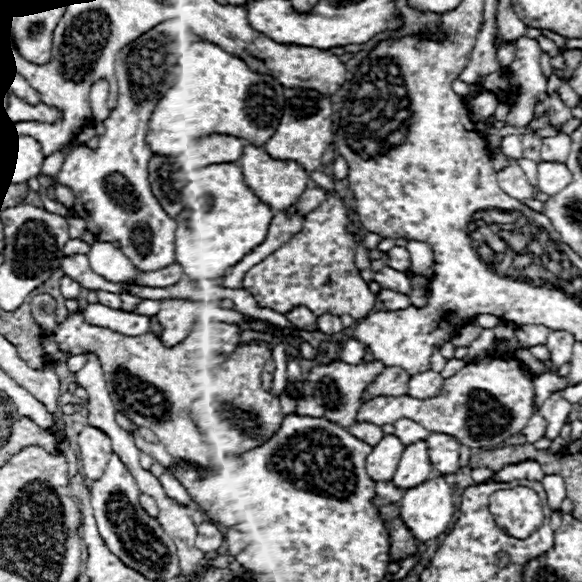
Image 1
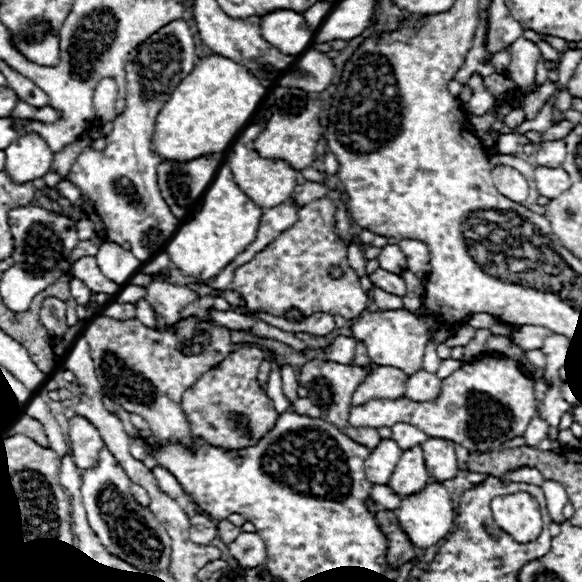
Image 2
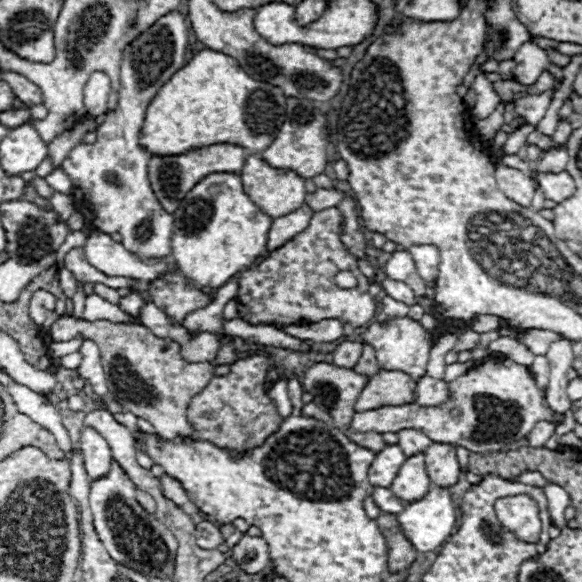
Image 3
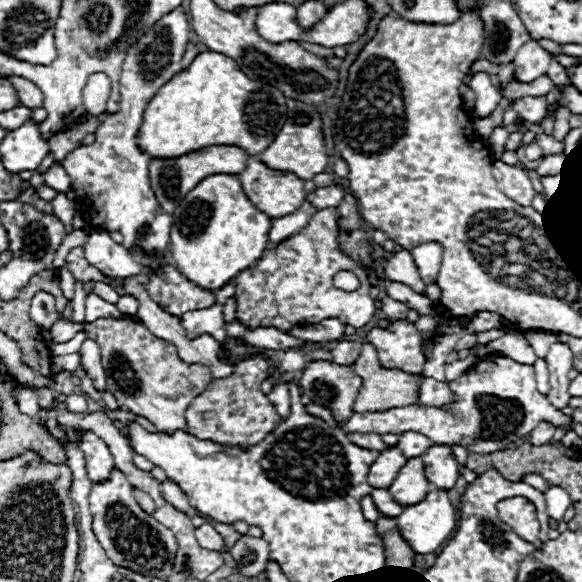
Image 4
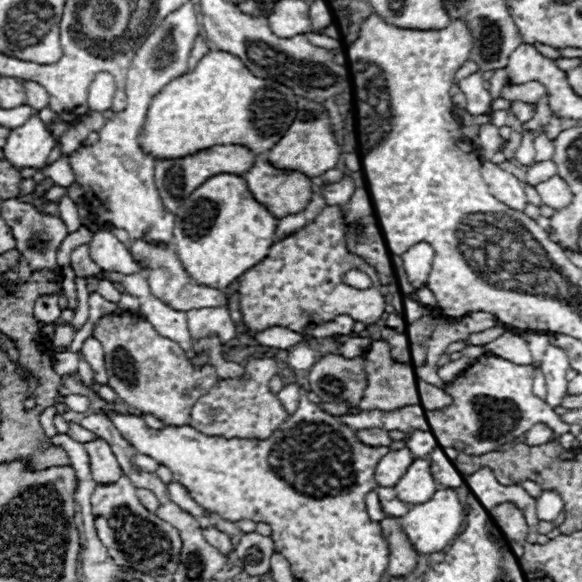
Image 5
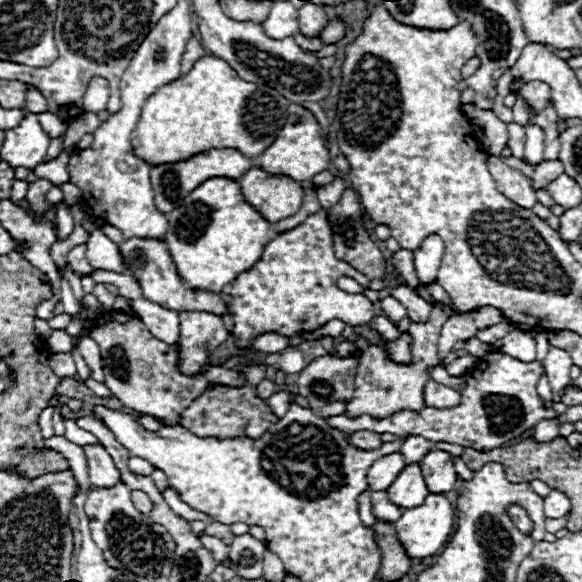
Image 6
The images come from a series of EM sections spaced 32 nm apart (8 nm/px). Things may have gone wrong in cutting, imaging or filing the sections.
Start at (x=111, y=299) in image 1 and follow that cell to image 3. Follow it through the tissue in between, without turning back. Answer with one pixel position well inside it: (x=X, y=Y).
(x=106, y=293)

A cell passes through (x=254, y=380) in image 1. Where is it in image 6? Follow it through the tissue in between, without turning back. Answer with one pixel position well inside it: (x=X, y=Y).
(x=220, y=412)

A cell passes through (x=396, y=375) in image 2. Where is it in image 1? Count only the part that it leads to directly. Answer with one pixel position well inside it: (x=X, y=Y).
(x=393, y=382)

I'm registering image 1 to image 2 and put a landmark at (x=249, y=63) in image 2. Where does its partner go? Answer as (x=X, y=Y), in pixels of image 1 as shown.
(x=238, y=49)

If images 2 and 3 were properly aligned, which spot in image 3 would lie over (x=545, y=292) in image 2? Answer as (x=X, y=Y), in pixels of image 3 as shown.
(x=550, y=296)

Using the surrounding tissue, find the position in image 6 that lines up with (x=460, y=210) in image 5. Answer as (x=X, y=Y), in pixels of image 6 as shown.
(x=470, y=206)

